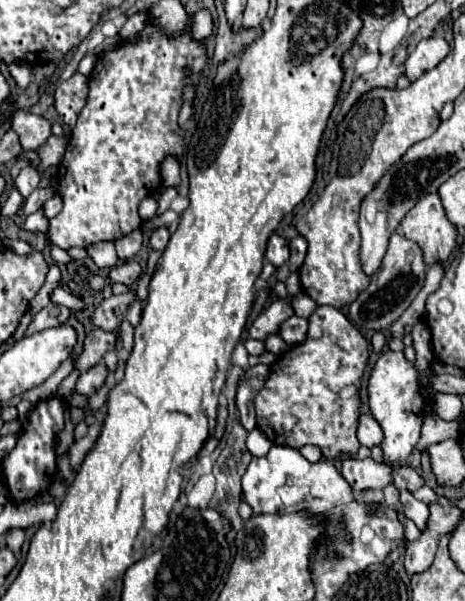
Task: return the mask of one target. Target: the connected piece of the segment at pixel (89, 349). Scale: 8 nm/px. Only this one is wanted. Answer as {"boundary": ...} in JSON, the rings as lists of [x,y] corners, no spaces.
{"boundary":[[[90,330],[84,338],[84,348],[74,362],[74,368],[80,372],[90,370],[92,366],[96,366],[102,360],[102,356],[108,350],[114,350],[114,344],[116,344],[116,336],[112,332]]]}

